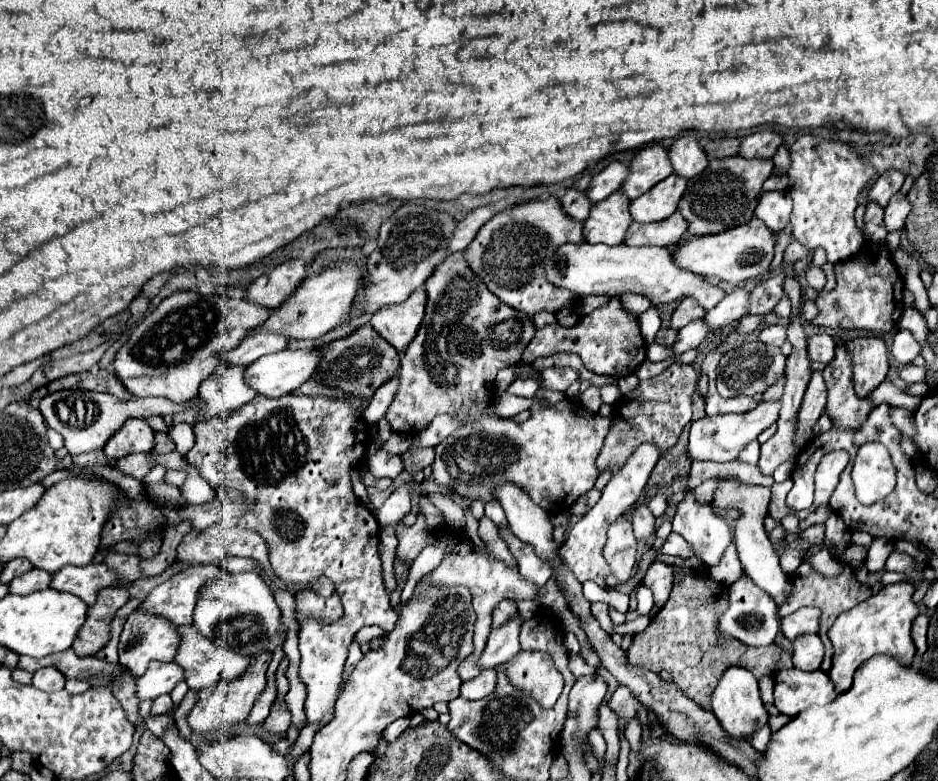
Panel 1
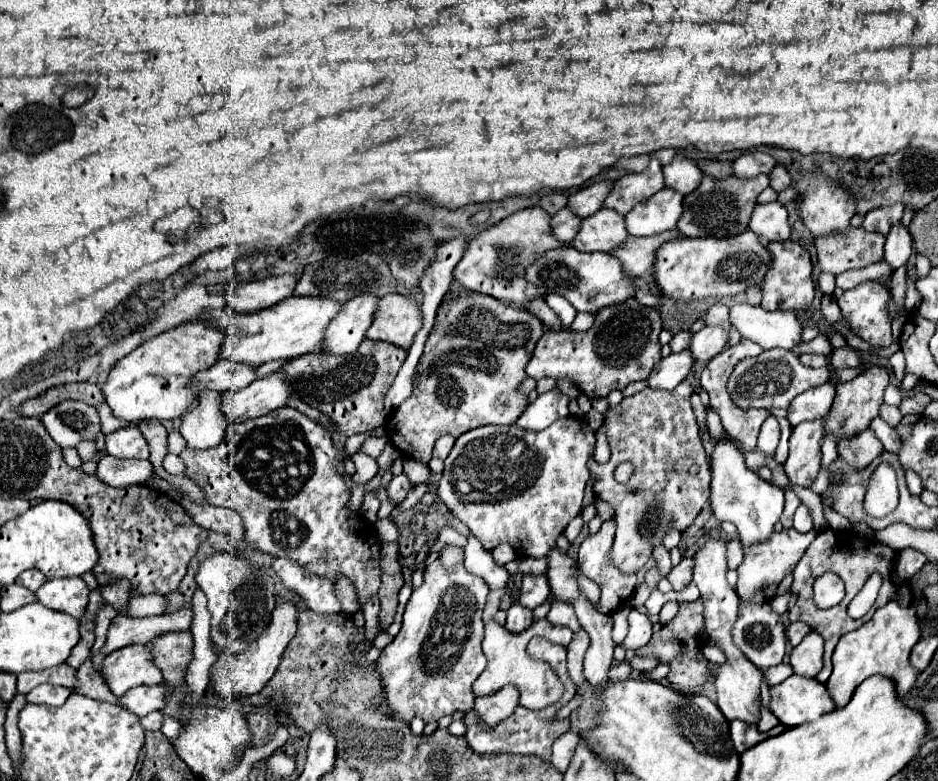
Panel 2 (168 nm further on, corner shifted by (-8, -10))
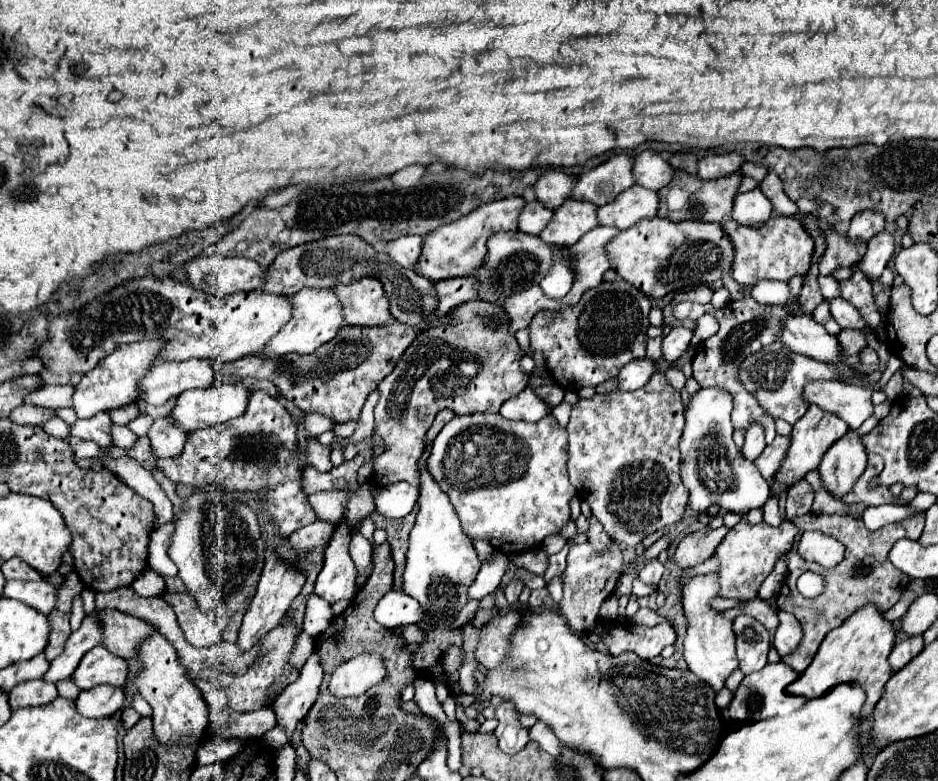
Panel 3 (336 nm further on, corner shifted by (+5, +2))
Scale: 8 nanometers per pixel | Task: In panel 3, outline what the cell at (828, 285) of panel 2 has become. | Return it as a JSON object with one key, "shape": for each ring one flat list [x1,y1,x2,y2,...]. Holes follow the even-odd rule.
{"shape":[[818,277,818,283,820,283,820,291,824,299,840,297,840,283,834,277]]}

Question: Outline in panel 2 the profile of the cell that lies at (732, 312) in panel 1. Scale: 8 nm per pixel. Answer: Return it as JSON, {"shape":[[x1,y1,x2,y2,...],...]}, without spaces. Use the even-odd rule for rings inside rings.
{"shape":[[705,325,699,333,693,335,689,349,697,361,709,361,719,355,729,341,729,329,725,327,709,327]]}

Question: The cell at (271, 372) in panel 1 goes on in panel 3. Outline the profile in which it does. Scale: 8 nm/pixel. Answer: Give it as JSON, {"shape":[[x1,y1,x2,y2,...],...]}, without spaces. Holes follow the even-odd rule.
{"shape":[[222,383,218,387,208,387,208,389,194,389,194,391,184,391,182,395,176,397,176,403,170,411,172,421,176,427,182,427,186,433,212,427,224,421,230,421,234,417,240,417,248,405,248,395,250,391,240,385,240,383]]}

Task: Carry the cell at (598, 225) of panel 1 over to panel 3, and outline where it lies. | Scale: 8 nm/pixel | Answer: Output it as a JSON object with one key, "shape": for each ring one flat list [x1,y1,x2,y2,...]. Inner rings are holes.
{"shape":[[566,199,558,209,554,209,552,221,548,223,548,227,544,227,540,237,546,243,566,247,576,243,584,233,588,233,596,225,596,205,588,201]]}

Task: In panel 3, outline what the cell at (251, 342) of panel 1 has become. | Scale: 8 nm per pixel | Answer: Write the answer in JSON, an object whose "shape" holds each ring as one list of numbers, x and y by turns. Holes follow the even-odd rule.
{"shape":[[188,359,180,363,154,363,140,379,140,399,150,405,164,405,168,399,188,391,204,389,214,381,214,363,210,359]]}

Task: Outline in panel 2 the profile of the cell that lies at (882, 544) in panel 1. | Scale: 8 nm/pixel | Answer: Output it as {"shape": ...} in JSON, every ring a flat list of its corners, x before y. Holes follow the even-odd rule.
{"shape":[[873,573,865,587,854,597,848,606,848,615,853,619,864,616,874,604,881,587,881,575]]}

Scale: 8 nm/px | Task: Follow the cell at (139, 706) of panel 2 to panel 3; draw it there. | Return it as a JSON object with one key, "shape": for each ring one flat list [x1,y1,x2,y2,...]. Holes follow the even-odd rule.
{"shape":[[100,685,88,691,82,691,74,703,80,715,88,719,100,719,100,717,110,717,116,711,120,711,120,707,124,705,124,699,126,699,124,687]]}

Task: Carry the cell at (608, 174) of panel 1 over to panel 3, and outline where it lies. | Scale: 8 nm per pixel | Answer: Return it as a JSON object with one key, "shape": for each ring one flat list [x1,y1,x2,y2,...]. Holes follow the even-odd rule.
{"shape":[[558,169,544,171,544,175,540,175,540,179,534,183,536,201,540,201,548,209,556,209,560,203,564,203,570,197,572,185,574,185,574,177]]}

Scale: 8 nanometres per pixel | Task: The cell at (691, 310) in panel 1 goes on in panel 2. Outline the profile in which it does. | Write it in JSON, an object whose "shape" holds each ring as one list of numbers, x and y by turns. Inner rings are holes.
{"shape":[[679,331,677,335,673,335,673,339,671,339,671,349,673,349,673,353,679,353,679,351,683,351,683,349,687,349,689,347,689,343,691,343,691,337,693,337,693,331]]}

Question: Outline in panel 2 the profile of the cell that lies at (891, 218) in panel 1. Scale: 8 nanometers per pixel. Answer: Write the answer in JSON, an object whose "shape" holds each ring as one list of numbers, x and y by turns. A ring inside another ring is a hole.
{"shape":[[901,223,893,225,885,241,885,261,891,265,891,269,897,269,907,263,911,251,913,251,913,239,909,231]]}

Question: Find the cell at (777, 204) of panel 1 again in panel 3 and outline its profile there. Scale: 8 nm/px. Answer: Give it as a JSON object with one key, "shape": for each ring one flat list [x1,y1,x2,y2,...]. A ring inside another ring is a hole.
{"shape":[[756,187,748,193,738,193,734,199,732,219,740,225,760,227,766,223,772,215,772,203,766,199,766,195]]}

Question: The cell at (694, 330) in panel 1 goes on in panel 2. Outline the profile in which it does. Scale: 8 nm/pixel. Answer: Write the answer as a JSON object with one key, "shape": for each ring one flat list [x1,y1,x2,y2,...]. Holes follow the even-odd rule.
{"shape":[[689,349,681,353,671,353,669,357,661,359,657,367,651,371,647,383,653,389,675,389,691,371,695,359]]}

